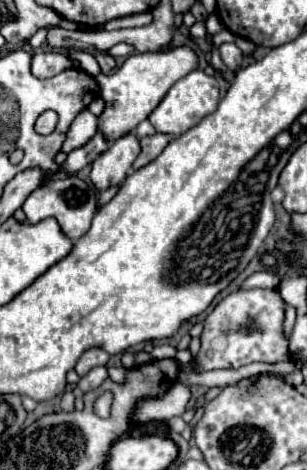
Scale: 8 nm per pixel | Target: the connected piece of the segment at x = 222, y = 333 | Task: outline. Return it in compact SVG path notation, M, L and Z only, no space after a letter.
M238 289L240 301L224 299L204 321L200 345L200 369L238 369L262 361L278 363L290 357L288 337L284 337L286 303L276 289Z

